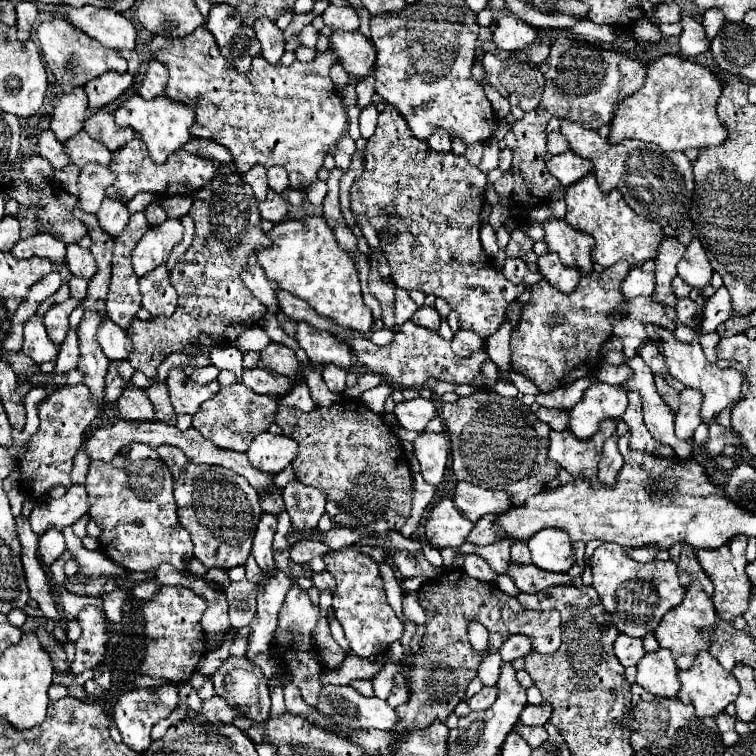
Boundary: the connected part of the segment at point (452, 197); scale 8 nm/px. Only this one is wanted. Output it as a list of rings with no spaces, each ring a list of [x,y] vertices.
[[[387,105],[379,113],[377,129],[373,137],[367,139],[365,147],[365,169],[355,179],[351,187],[351,211],[355,215],[365,215],[375,229],[383,225],[383,213],[393,217],[397,237],[387,245],[387,261],[391,265],[393,281],[405,289],[419,289],[425,295],[435,295],[445,299],[459,315],[461,329],[475,331],[481,339],[491,337],[503,323],[505,309],[523,293],[523,285],[515,285],[503,277],[503,271],[493,265],[493,259],[485,255],[479,229],[481,229],[481,207],[485,203],[485,185],[487,175],[477,167],[469,165],[463,155],[437,153],[427,141],[419,141],[405,119],[397,113],[395,107]]]

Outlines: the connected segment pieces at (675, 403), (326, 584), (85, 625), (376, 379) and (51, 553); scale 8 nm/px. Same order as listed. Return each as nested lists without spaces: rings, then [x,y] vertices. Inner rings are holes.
[[[655,375],[655,385],[657,385],[657,391],[659,391],[659,395],[663,397],[663,401],[671,407],[673,413],[677,413],[677,409],[679,409],[679,393],[677,393],[675,389],[671,389],[671,387],[665,383],[665,379],[659,377],[659,375]]]
[[[323,571],[323,573],[313,573],[313,585],[317,587],[317,589],[335,589],[335,579],[333,579],[333,575],[329,573],[329,571]]]
[[[89,605],[89,607],[81,609],[77,615],[77,621],[79,621],[83,633],[75,641],[77,653],[75,653],[75,661],[71,663],[71,671],[83,673],[85,669],[97,667],[105,659],[111,637],[109,637],[107,619],[99,607]]]
[[[366,372],[358,378],[358,382],[354,387],[344,391],[344,395],[349,398],[359,398],[363,392],[378,386],[382,381],[383,377],[381,377],[381,375]]]
[[[49,529],[47,533],[43,533],[43,537],[39,537],[39,557],[45,565],[51,565],[57,557],[61,557],[65,549],[65,537],[59,529]]]

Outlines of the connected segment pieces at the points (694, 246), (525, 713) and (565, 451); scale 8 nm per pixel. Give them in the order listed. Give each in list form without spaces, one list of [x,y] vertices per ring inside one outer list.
[[[693,239],[691,245],[687,245],[683,261],[679,261],[677,269],[679,269],[679,277],[693,289],[703,289],[711,285],[713,269],[709,265],[709,259],[705,257],[705,251],[699,239]]]
[[[525,705],[525,709],[519,715],[519,721],[525,725],[545,725],[551,715],[551,705]]]
[[[609,419],[587,441],[579,441],[569,431],[551,431],[549,435],[549,459],[557,461],[567,473],[591,479],[597,475],[597,463],[601,457],[601,445],[609,433],[615,431],[615,423]]]

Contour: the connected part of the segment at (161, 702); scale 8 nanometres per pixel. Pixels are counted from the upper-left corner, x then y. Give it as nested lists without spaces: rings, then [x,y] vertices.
[[[161,685],[161,687],[145,687],[145,689],[133,689],[127,691],[123,695],[119,695],[117,699],[113,699],[111,711],[113,711],[113,719],[121,731],[123,743],[133,749],[135,753],[143,753],[149,743],[151,743],[151,727],[163,719],[169,717],[173,713],[173,709],[179,703],[179,693],[175,685]]]

